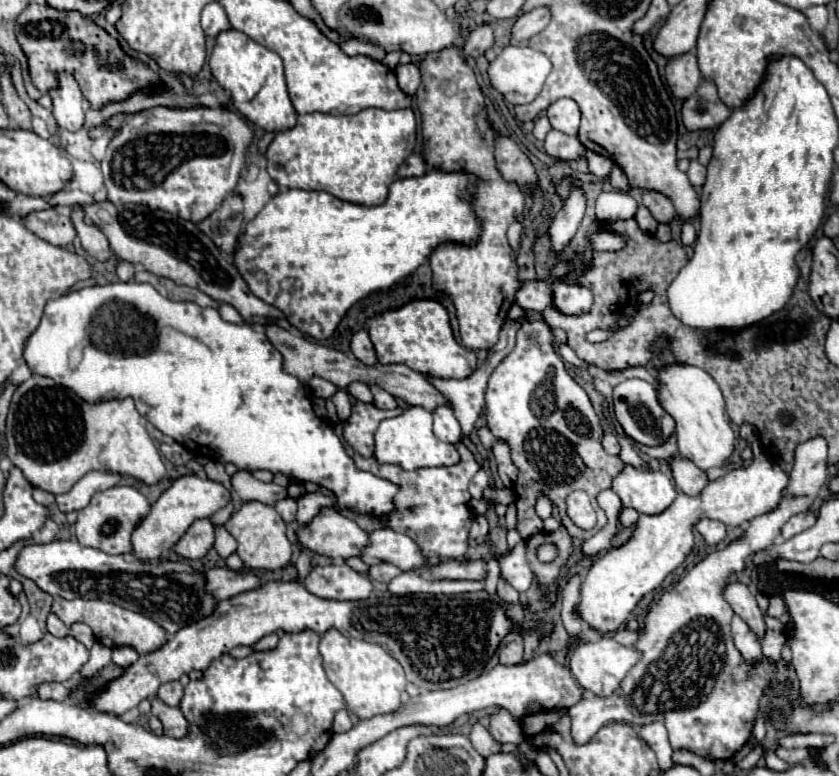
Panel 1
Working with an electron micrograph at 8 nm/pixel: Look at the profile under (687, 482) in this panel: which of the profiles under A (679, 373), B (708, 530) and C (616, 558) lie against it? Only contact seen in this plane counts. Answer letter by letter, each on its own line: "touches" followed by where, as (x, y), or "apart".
A: touches (693, 463)
B: apart
C: touches (695, 494)

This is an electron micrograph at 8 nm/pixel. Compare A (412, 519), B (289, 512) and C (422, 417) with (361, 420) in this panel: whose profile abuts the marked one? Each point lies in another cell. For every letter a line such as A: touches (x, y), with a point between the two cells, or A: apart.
A: touches (362, 455)
B: apart
C: touches (378, 427)

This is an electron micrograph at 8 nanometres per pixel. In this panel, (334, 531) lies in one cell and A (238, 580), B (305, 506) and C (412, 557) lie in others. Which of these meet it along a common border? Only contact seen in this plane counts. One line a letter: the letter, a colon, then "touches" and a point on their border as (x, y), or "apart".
A: apart
B: touches (316, 514)
C: touches (366, 545)

